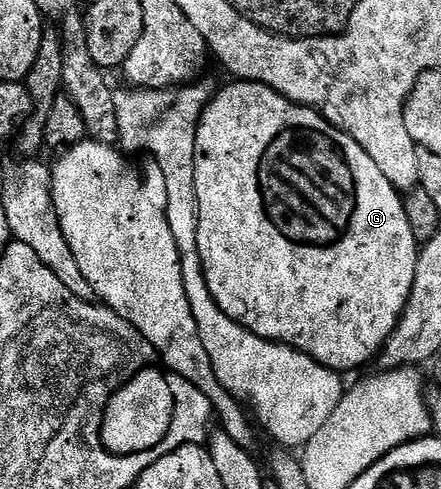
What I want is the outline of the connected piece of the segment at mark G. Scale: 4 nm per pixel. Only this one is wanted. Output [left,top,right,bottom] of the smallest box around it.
[194,81,420,373]

